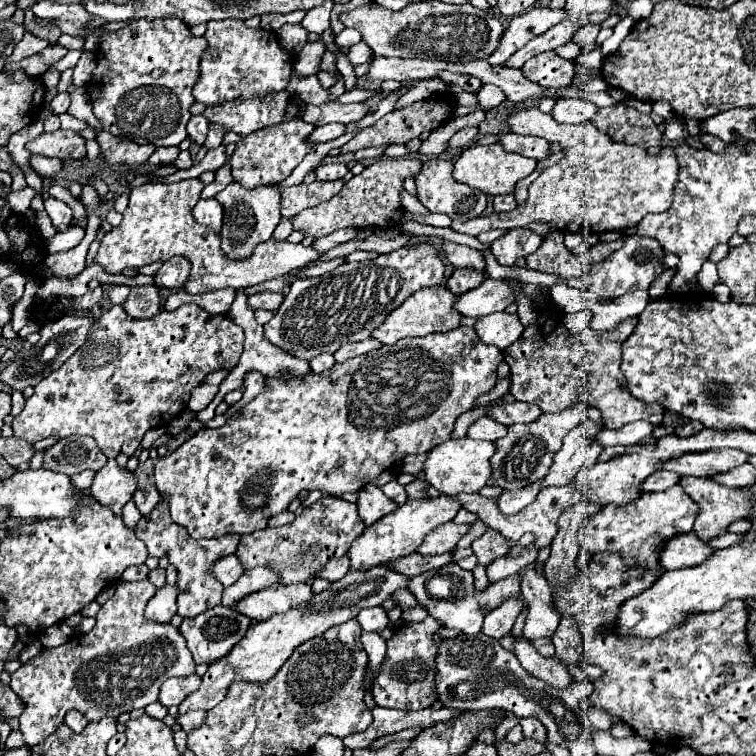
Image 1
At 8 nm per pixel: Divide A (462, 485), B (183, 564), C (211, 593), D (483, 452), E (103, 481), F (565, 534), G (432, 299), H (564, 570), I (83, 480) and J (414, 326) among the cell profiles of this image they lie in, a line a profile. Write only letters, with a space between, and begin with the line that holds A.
A D
B C
E
F H
G J
I

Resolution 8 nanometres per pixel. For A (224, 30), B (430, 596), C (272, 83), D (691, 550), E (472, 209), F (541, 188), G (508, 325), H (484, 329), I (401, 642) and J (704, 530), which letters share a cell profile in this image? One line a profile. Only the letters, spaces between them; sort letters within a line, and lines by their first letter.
A C
B
D
E
F
G H
I
J

